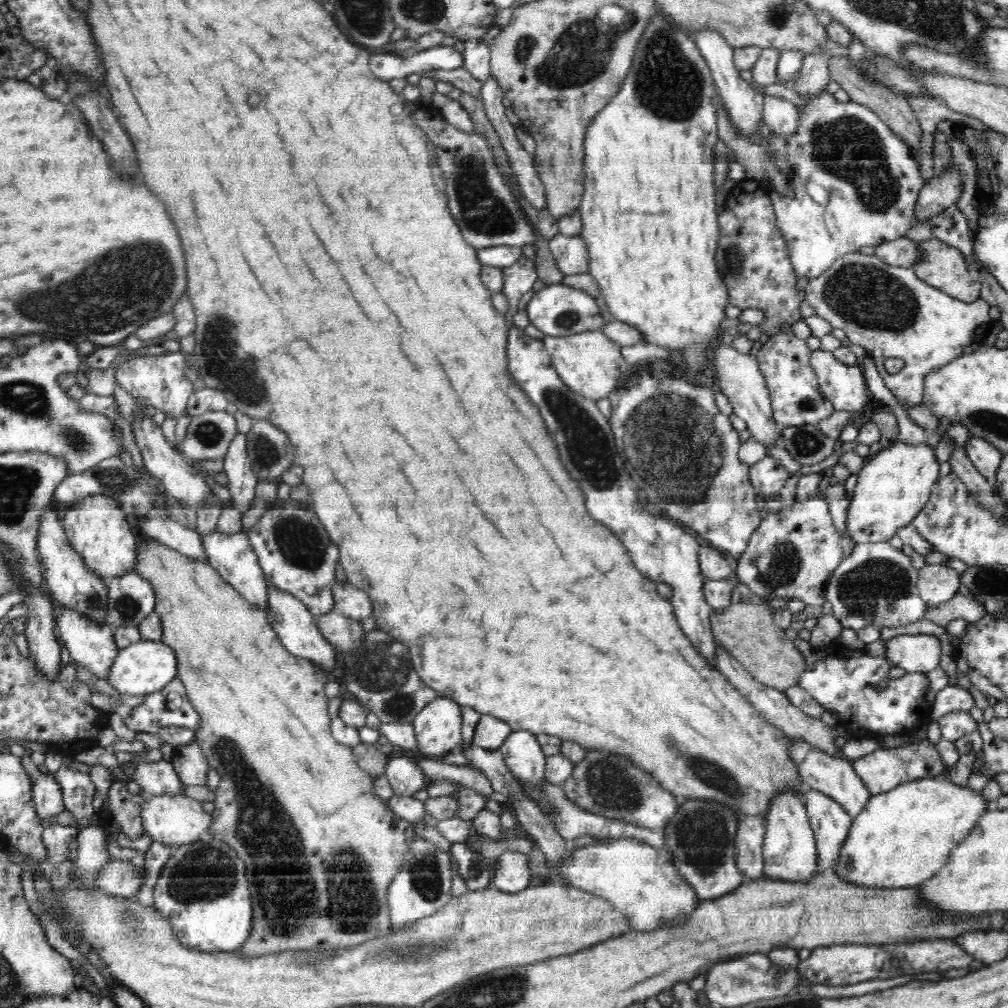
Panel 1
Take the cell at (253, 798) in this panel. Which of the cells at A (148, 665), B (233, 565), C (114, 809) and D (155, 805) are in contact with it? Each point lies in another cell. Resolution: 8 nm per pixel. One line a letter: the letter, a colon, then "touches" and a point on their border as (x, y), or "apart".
A: touches (173, 653)
B: touches (234, 588)
C: apart
D: touches (210, 823)

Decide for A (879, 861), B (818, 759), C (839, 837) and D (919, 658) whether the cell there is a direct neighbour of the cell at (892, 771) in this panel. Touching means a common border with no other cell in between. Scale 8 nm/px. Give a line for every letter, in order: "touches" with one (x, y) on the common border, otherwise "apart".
A: touches (893, 788)
B: touches (860, 778)
C: apart
D: apart

